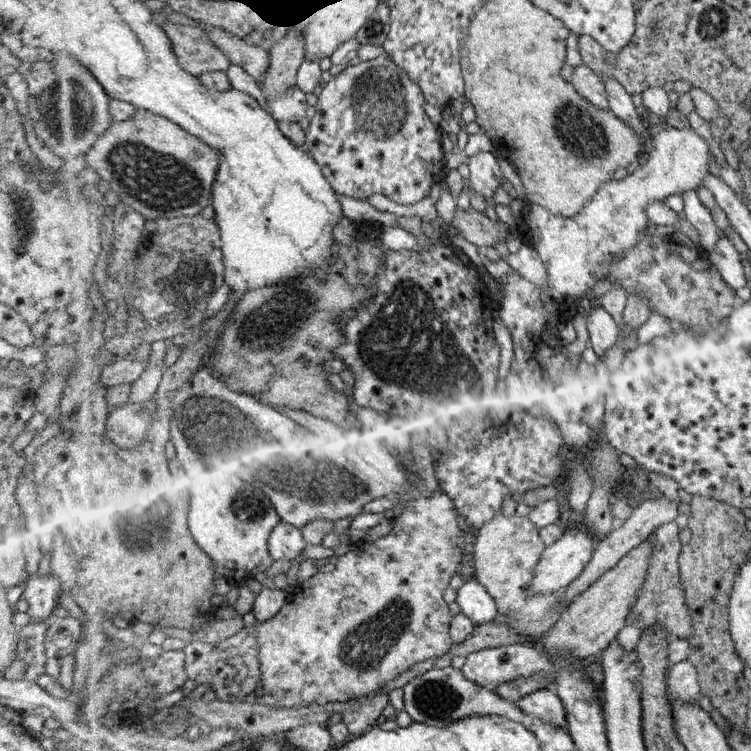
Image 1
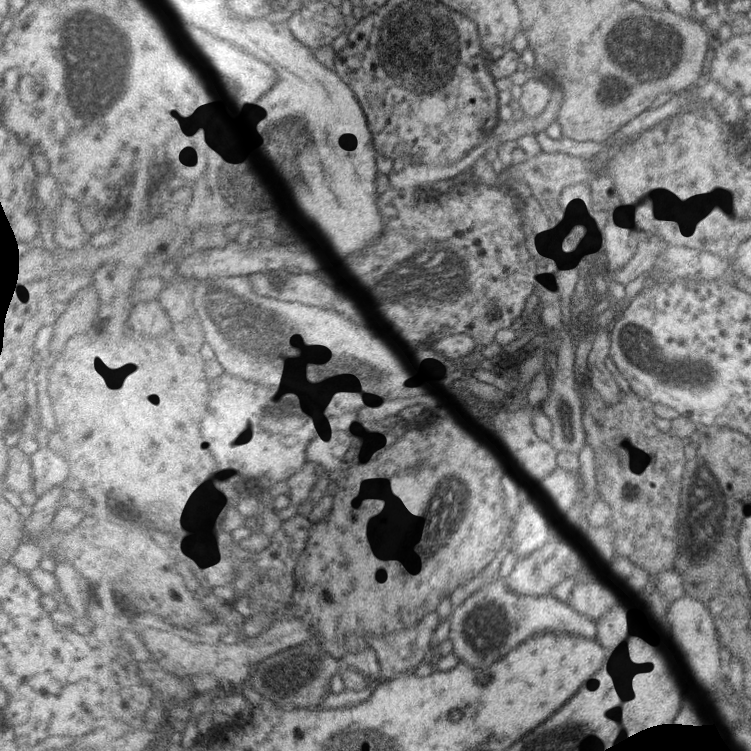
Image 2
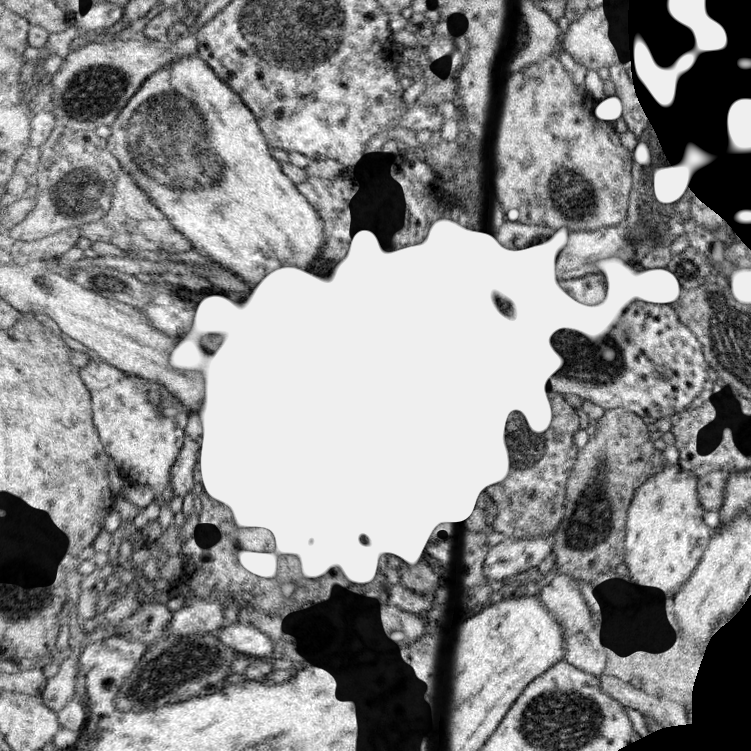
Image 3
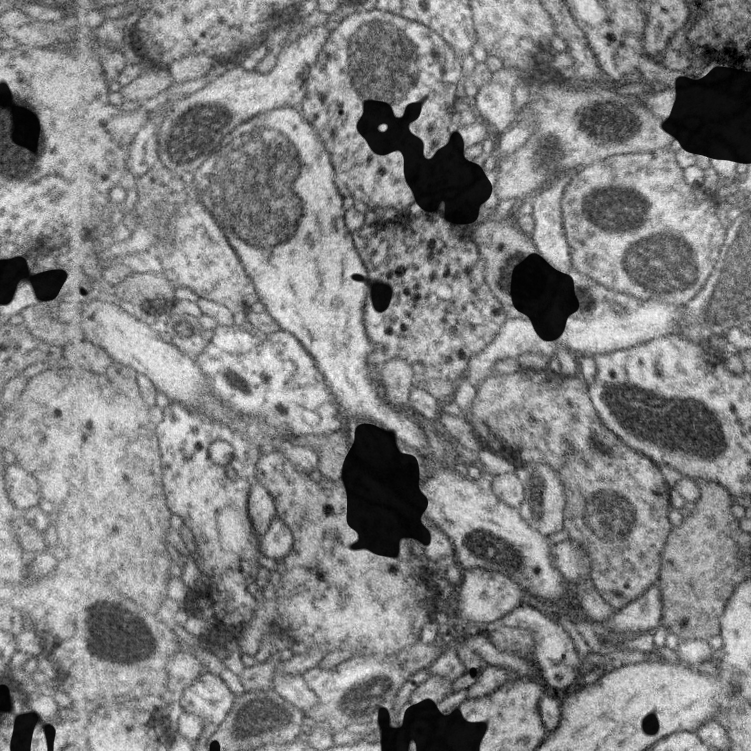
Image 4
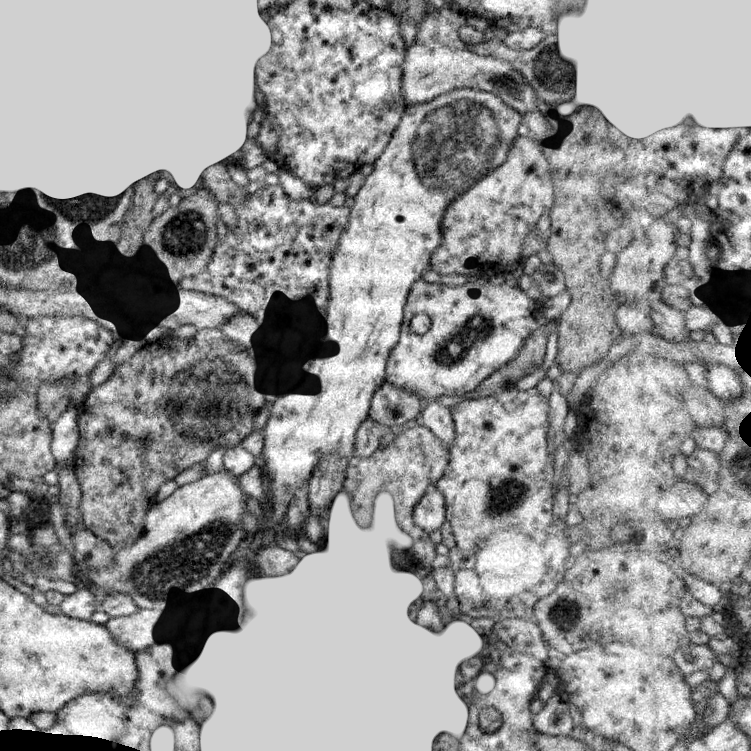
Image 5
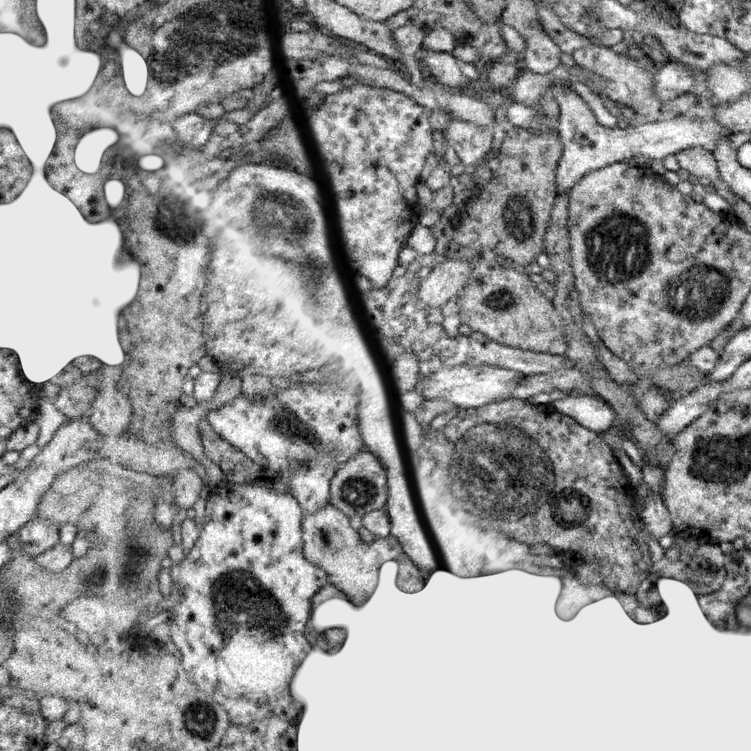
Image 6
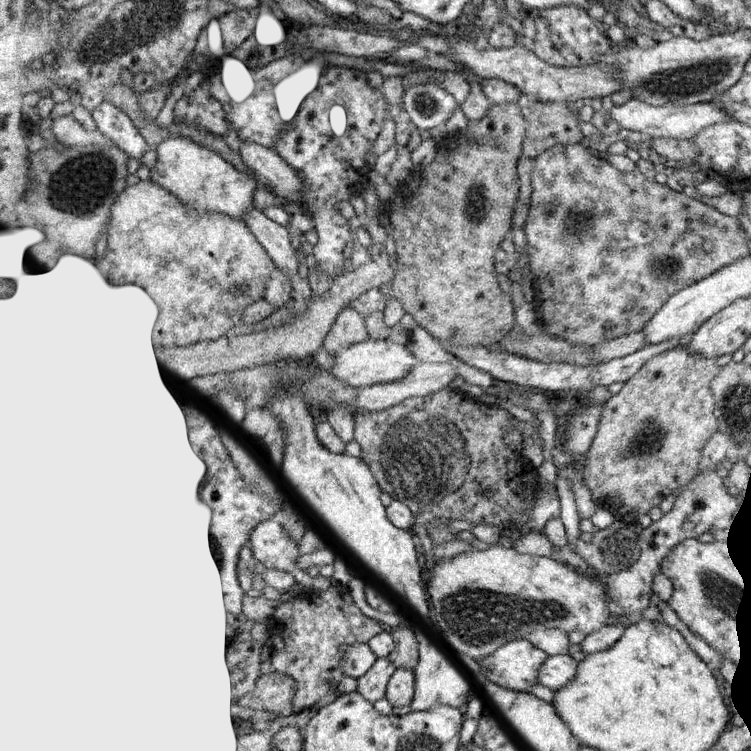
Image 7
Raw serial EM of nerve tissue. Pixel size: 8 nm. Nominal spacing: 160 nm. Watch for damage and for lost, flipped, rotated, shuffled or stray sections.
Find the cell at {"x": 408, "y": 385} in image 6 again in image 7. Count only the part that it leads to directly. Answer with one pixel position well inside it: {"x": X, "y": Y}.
{"x": 351, "y": 327}

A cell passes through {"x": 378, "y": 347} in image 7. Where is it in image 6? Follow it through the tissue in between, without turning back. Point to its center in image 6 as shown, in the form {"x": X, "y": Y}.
{"x": 469, "y": 387}

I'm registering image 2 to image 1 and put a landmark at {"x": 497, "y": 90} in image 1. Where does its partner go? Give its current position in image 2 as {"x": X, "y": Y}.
{"x": 560, "y": 30}

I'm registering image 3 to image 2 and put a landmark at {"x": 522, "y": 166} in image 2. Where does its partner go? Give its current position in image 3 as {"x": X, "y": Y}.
{"x": 428, "y": 143}

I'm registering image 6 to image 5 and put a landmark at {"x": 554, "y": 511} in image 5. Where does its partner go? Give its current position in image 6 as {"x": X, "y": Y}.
{"x": 205, "y": 612}

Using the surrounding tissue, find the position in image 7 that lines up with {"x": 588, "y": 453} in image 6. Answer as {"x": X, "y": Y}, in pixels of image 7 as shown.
{"x": 510, "y": 438}

